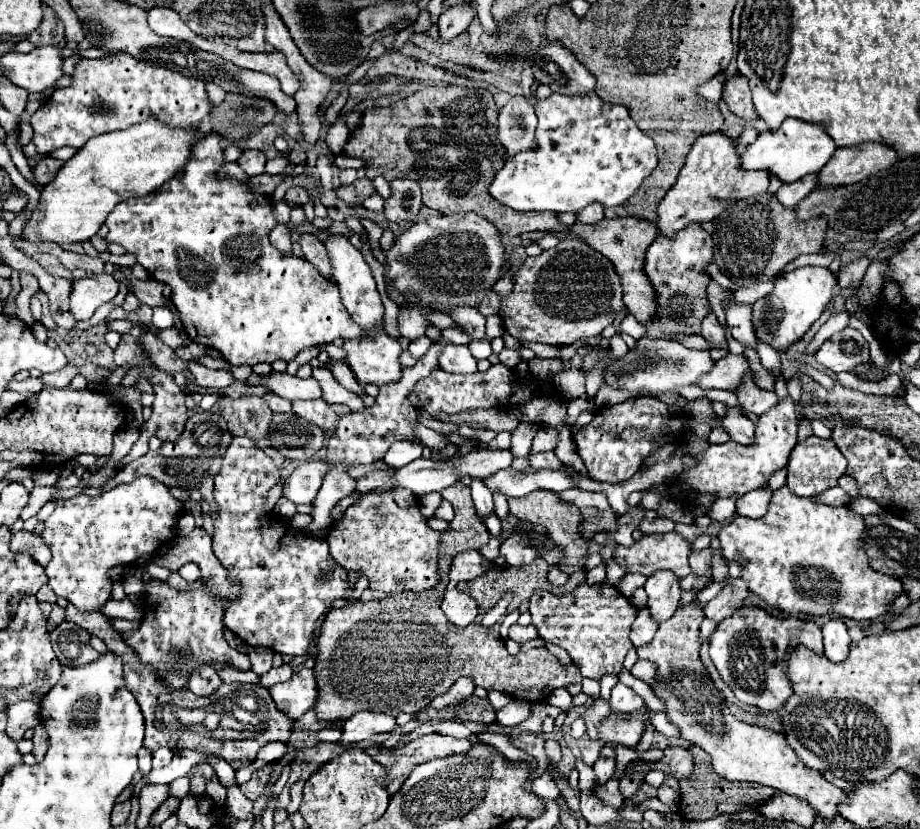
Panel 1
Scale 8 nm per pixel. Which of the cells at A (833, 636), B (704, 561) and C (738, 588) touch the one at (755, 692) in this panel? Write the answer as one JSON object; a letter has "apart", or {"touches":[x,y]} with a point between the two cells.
{"A":{"touches":[822,640]},"B":"apart","C":{"touches":[730,614]}}

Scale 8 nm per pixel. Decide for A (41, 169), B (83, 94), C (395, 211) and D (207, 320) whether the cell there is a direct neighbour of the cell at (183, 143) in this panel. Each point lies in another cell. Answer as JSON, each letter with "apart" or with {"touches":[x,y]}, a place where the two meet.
{"A":{"touches":[56,174]},"B":{"touches":[134,124]},"C":"apart","D":{"touches":[138,196]}}

